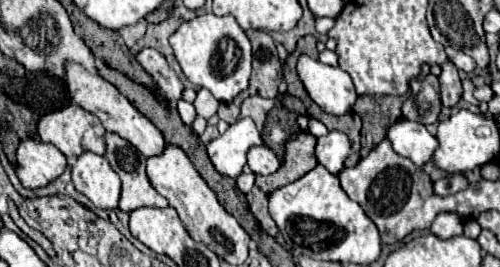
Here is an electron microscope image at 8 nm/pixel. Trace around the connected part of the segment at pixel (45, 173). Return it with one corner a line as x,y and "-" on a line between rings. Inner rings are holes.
26,138
16,148
16,174
26,188
40,188
56,180
64,168
64,154
50,142

